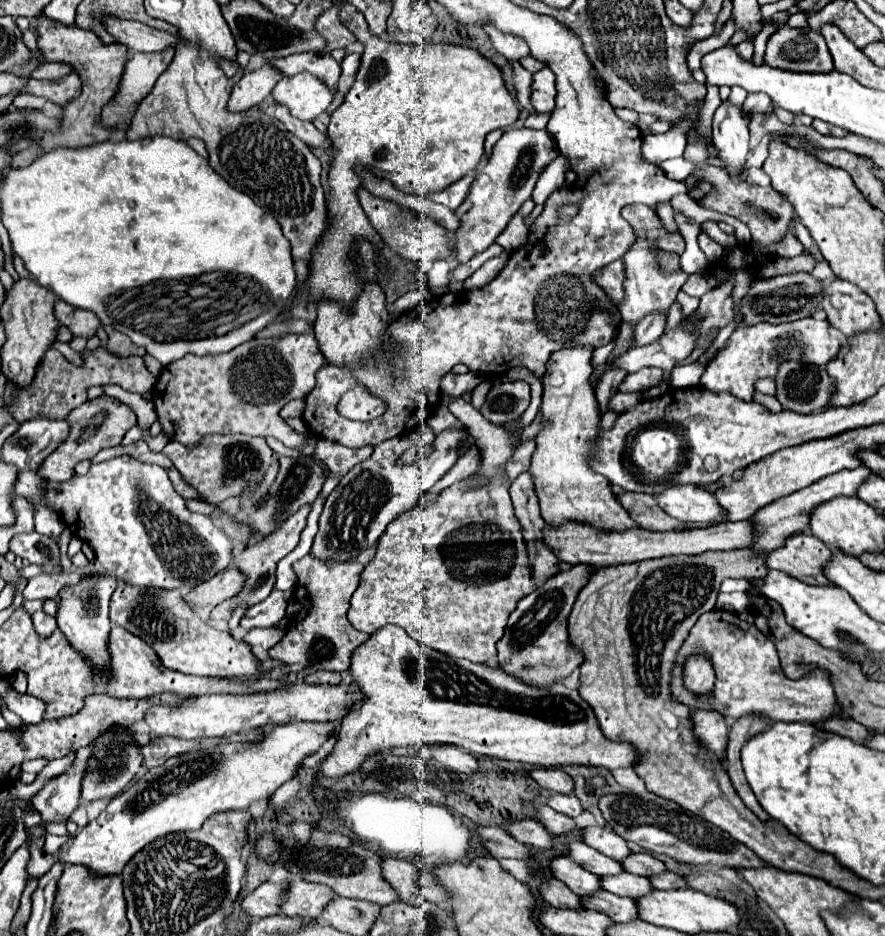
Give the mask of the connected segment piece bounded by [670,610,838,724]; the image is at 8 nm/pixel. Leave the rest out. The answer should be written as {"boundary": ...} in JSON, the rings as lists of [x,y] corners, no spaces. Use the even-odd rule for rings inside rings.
{"boundary":[[[710,610],[700,616],[700,620],[690,630],[690,636],[678,650],[670,694],[676,702],[686,704],[690,710],[716,710],[728,720],[738,720],[748,714],[764,716],[772,722],[812,722],[822,720],[822,716],[832,716],[838,712],[834,686],[830,681],[830,672],[816,668],[800,680],[790,680],[784,676],[778,660],[776,646],[766,638],[754,624],[740,620],[736,612],[728,610]],[[690,656],[708,656],[714,666],[716,684],[714,692],[708,696],[698,696],[684,686],[684,662]]]}

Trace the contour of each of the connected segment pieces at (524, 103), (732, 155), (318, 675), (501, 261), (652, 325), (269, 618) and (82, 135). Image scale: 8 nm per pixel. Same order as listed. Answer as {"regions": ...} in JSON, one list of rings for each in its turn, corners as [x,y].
{"regions":[[[[508,60],[508,64],[514,70],[514,88],[516,88],[516,98],[518,98],[520,106],[526,108],[528,112],[534,112],[534,108],[530,104],[530,72],[524,70],[522,64],[516,60]]],[[[724,100],[714,112],[712,136],[714,146],[718,148],[718,158],[728,162],[726,170],[732,178],[736,178],[746,162],[748,154],[748,126],[750,112],[742,106],[732,106]]],[[[318,670],[312,672],[304,678],[308,684],[338,684],[340,682],[340,674],[338,672],[328,672],[328,670]]],[[[502,252],[500,256],[494,256],[490,258],[488,262],[482,264],[482,268],[478,268],[466,282],[464,282],[464,290],[472,290],[472,288],[482,288],[486,286],[486,282],[490,282],[504,266],[506,266],[506,260],[510,258],[510,252]]],[[[664,314],[644,316],[640,320],[640,324],[636,324],[636,338],[634,338],[636,348],[642,344],[650,344],[650,342],[658,340],[658,336],[664,334],[664,328],[666,328],[666,316]]],[[[274,588],[266,600],[262,600],[260,604],[254,604],[246,610],[240,626],[246,630],[276,626],[280,620],[286,618],[286,606],[292,596],[294,596],[292,590],[282,592],[282,590]]],[[[40,14],[34,22],[34,30],[38,34],[38,50],[42,52],[40,64],[44,62],[64,62],[72,66],[72,70],[82,80],[82,92],[78,98],[72,98],[68,104],[64,104],[64,112],[60,118],[60,130],[58,132],[46,132],[40,140],[40,152],[50,152],[54,148],[84,148],[98,142],[106,142],[114,136],[114,130],[100,126],[100,110],[102,106],[112,98],[114,90],[118,88],[118,82],[124,72],[128,48],[124,44],[102,44],[102,40],[90,32],[82,30],[76,24],[62,24],[56,20],[50,20],[48,16]]]]}

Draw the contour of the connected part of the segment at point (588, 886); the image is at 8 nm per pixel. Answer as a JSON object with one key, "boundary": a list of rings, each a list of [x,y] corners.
{"boundary":[[[556,856],[550,860],[550,870],[552,876],[564,882],[574,894],[586,896],[590,892],[600,890],[598,878],[592,872],[586,872],[582,866],[574,864],[568,856]]]}

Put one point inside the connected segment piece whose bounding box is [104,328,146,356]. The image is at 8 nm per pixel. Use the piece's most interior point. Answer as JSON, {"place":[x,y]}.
{"place":[121,345]}

